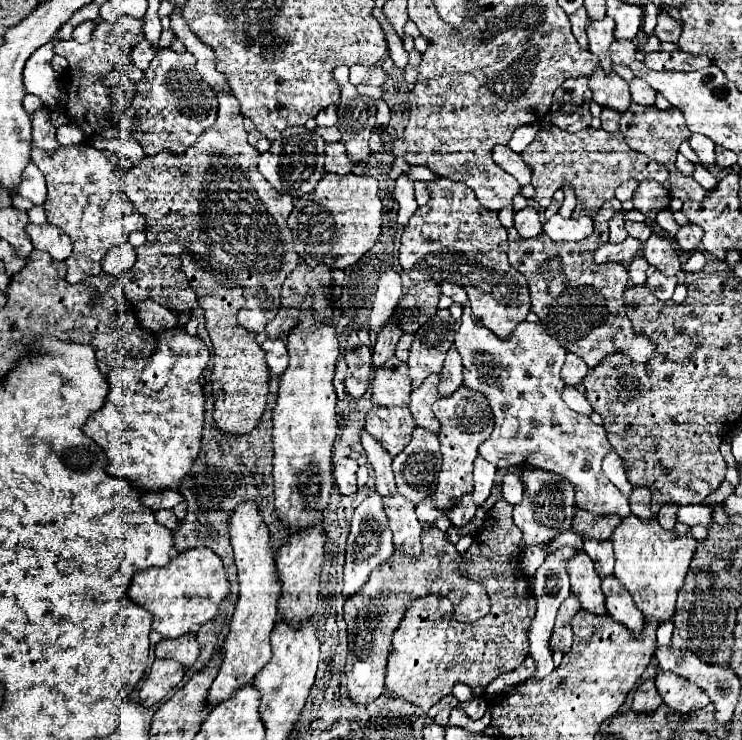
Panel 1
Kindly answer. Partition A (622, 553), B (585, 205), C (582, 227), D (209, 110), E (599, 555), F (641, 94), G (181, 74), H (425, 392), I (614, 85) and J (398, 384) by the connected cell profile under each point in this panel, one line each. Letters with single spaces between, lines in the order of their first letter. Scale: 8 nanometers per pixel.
A
B
C
D G
E
F
H
I
J

